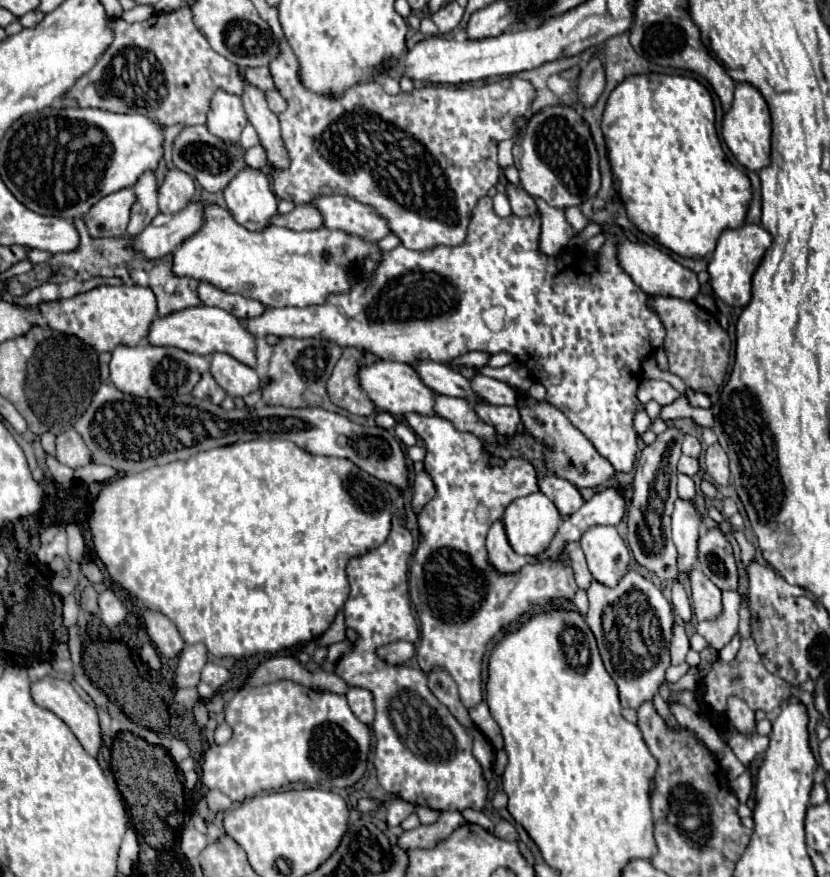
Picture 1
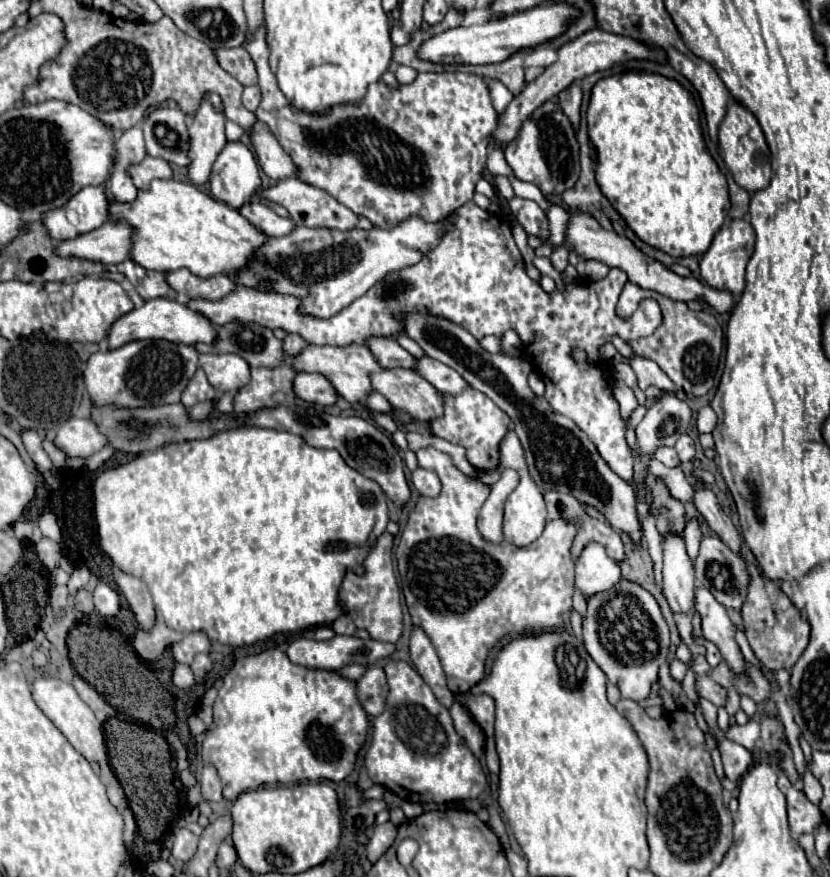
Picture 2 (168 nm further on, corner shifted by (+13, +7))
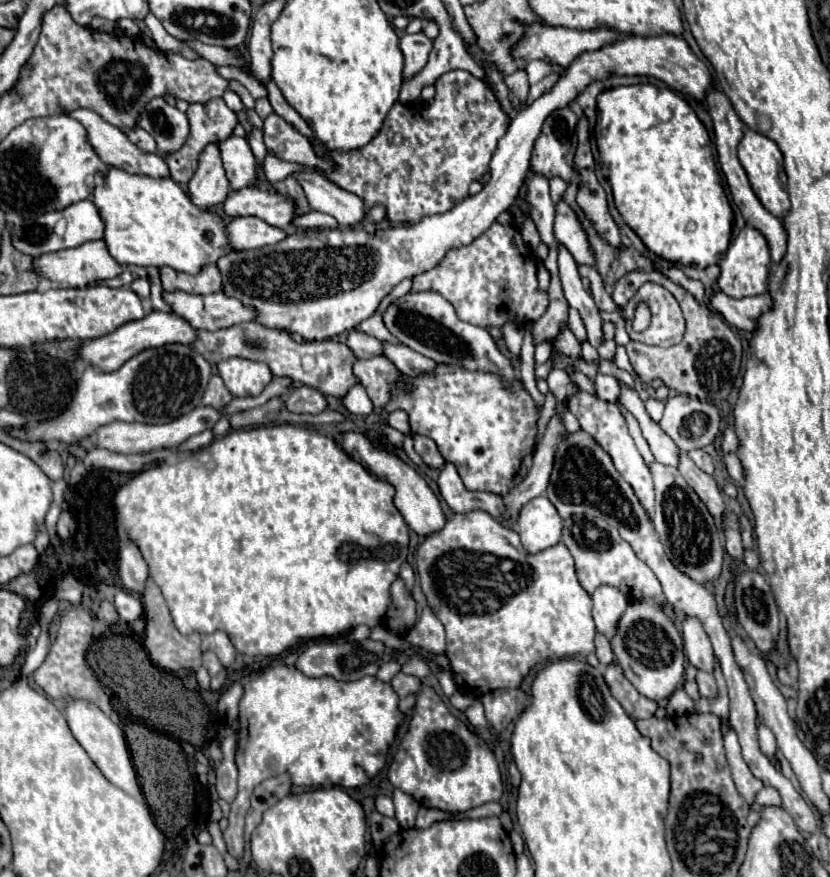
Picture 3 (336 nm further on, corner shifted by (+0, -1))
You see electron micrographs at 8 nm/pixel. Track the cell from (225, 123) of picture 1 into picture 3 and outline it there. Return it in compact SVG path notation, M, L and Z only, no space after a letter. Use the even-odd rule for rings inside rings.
M208 143L198 157L198 169L188 183L190 199L202 207L222 203L230 193L230 183L224 175L224 165L220 159L220 143Z

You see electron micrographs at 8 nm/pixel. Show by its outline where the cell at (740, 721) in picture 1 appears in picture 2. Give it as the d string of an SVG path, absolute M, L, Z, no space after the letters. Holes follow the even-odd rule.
M697 675L697 679L695 679L695 691L697 691L699 697L711 701L717 707L725 705L727 691L719 683L715 683L709 675Z

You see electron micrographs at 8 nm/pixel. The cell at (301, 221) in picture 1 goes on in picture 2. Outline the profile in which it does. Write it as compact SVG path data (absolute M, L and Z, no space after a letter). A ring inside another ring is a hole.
M253 199L247 205L243 205L239 209L239 213L251 223L255 225L263 235L271 235L271 237L283 237L287 235L295 223L289 217L279 217L275 211L271 211L267 205L263 205L261 201Z

